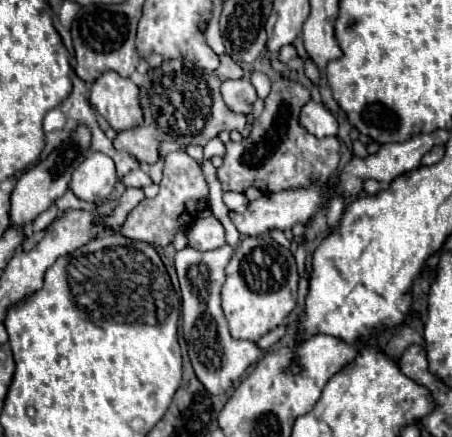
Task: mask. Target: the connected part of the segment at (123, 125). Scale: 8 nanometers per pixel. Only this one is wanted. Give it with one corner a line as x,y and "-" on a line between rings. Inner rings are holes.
114,71
102,73
92,83
88,101
114,131
126,131
142,125
138,87

